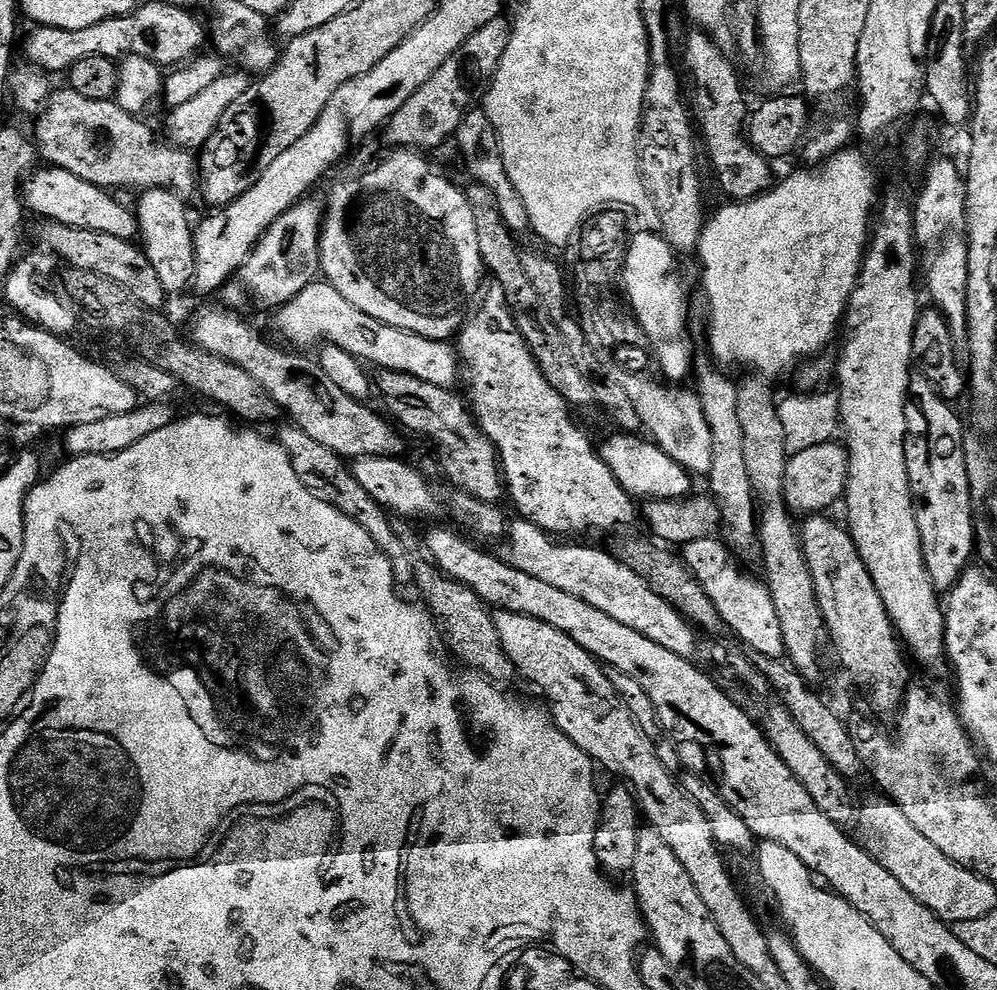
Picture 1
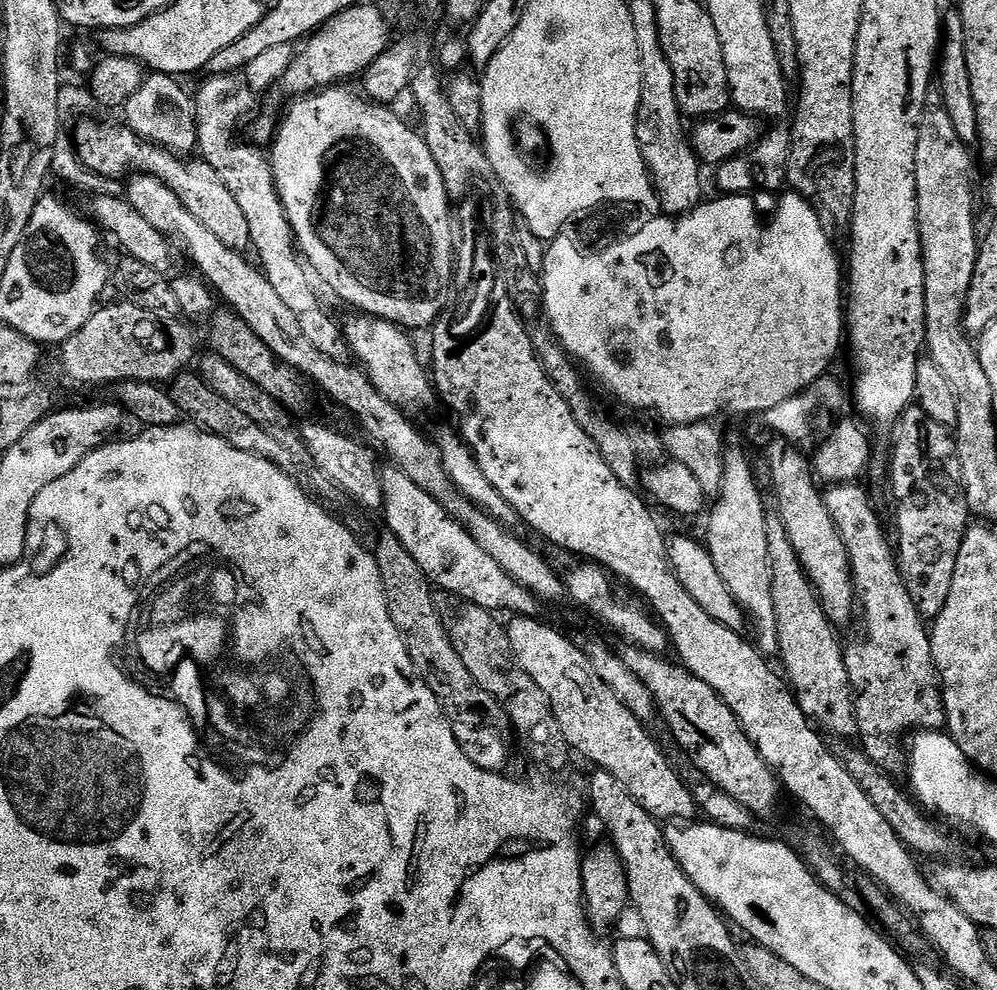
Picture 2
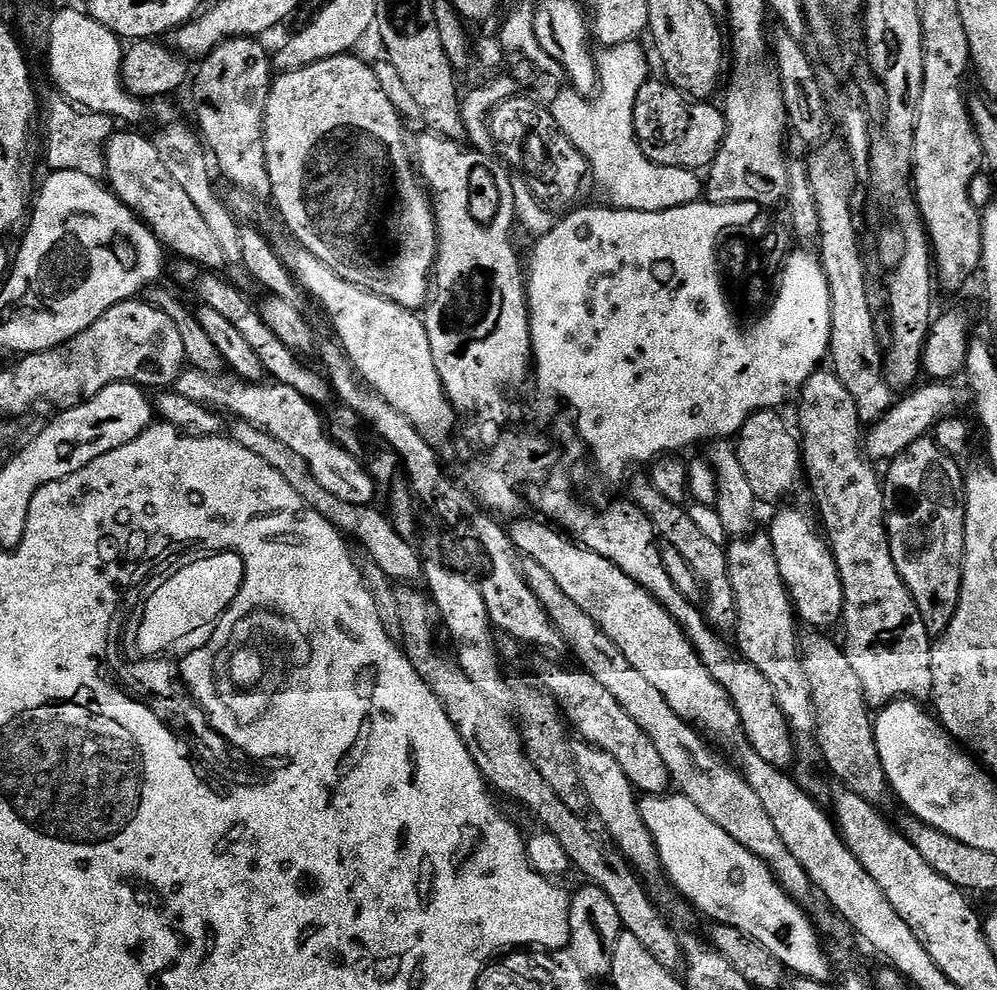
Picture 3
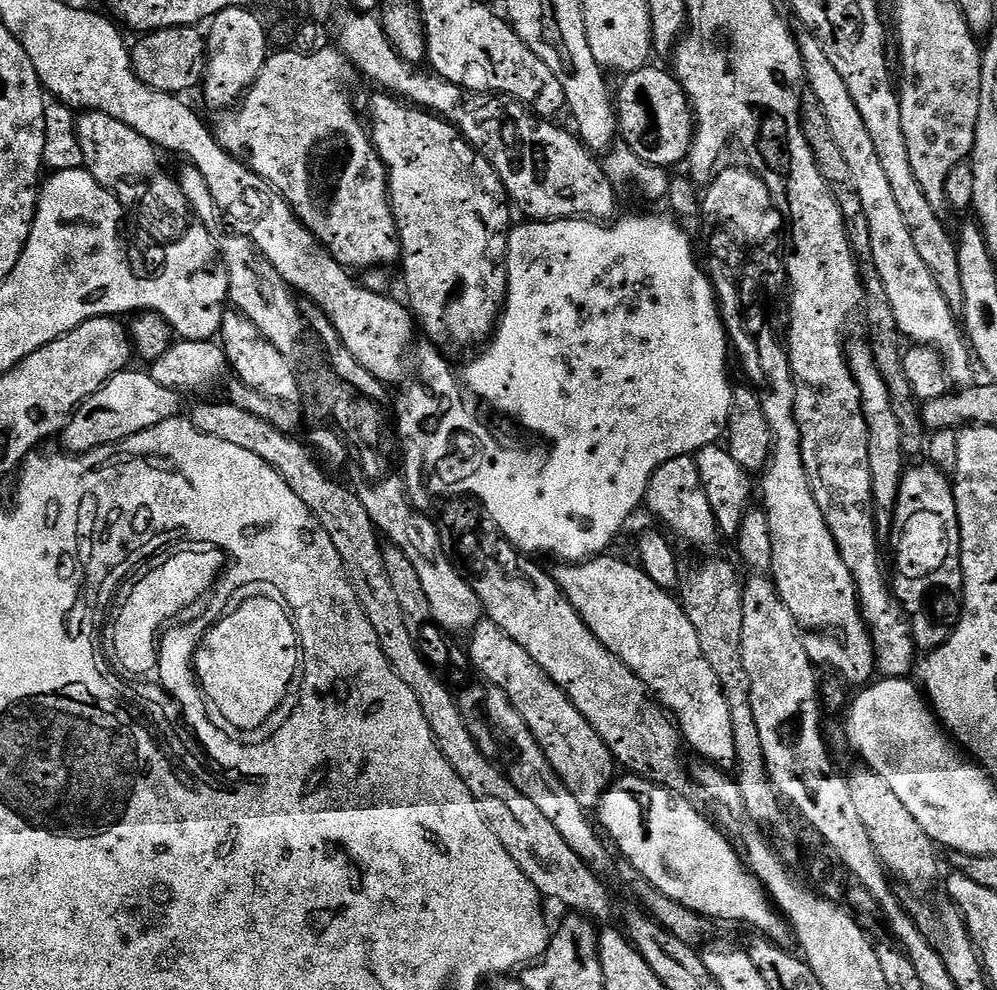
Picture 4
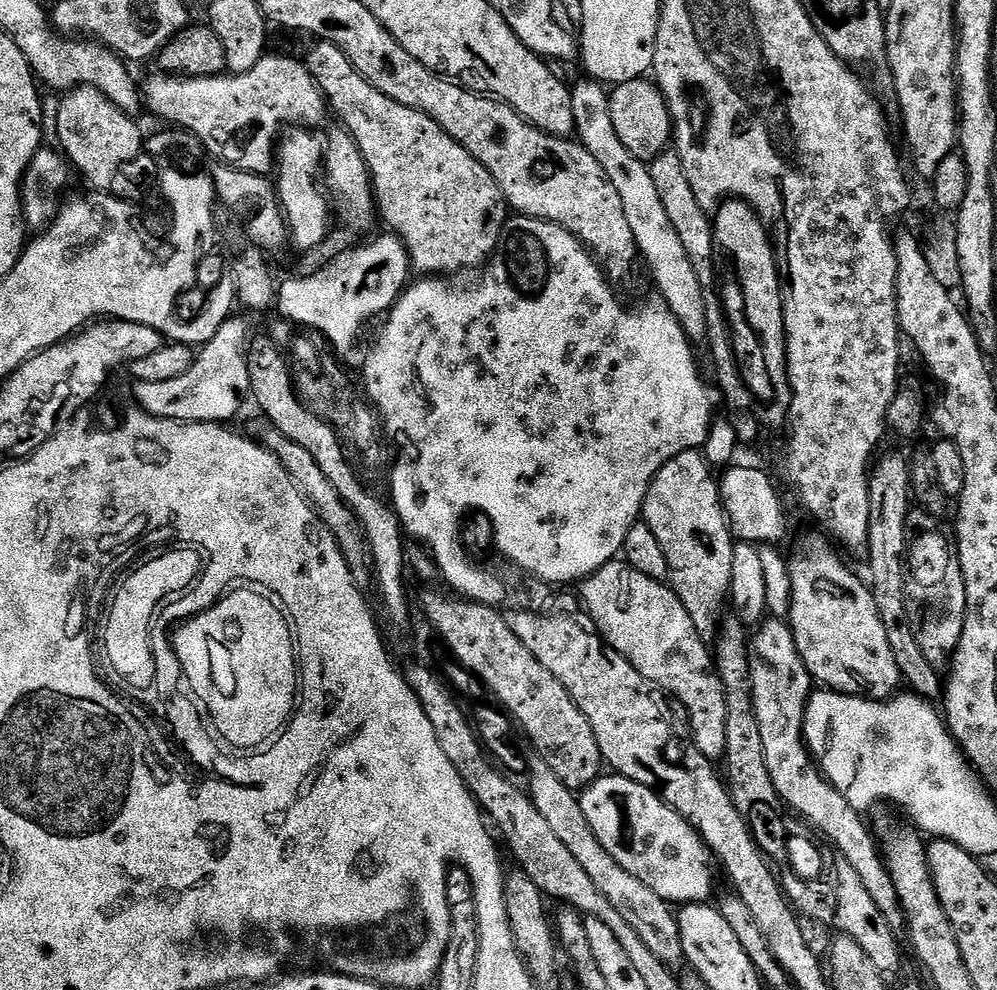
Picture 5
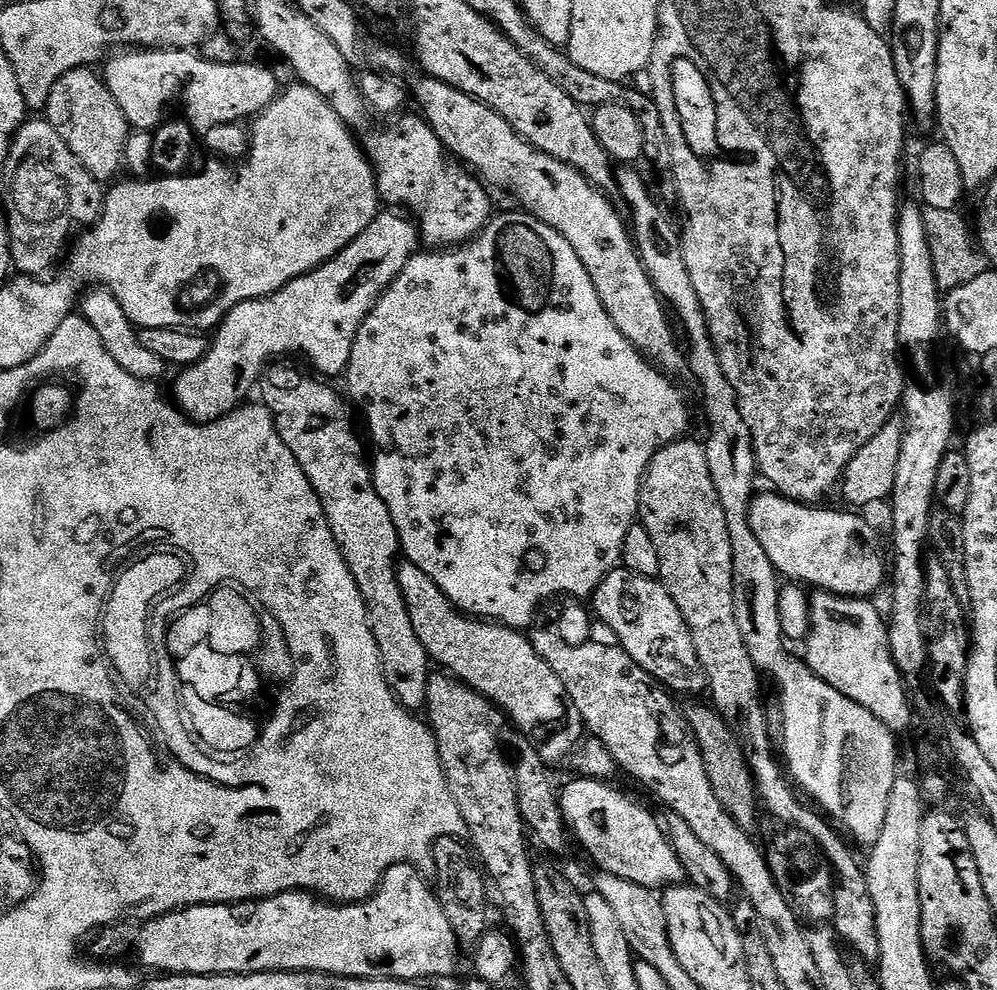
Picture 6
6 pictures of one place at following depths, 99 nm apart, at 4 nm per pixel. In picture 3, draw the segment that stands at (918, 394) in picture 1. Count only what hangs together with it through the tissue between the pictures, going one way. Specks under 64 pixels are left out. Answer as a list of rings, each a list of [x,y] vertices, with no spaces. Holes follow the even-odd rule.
[[[925,438],[898,454],[882,480],[890,554],[933,638],[948,629],[956,613],[964,573],[965,473],[956,464],[957,457],[941,450],[935,439]]]

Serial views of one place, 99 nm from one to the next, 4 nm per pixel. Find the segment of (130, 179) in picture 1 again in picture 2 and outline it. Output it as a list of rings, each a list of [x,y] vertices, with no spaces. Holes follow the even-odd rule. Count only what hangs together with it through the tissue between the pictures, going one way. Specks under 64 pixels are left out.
[[[80,118],[75,121],[77,124],[74,143],[78,158],[90,171],[116,180],[131,177],[133,174],[158,178],[166,182],[166,186],[170,186],[170,190],[174,190],[174,194],[182,198],[182,206],[186,206],[186,210],[190,210],[190,214],[194,214],[194,218],[203,222],[213,234],[218,234],[218,238],[222,238],[226,246],[244,250],[251,245],[246,214],[242,214],[234,194],[230,194],[230,189],[226,187],[226,182],[218,178],[218,170],[214,170],[214,166],[199,158],[176,155],[168,148],[144,140],[127,126],[107,128],[96,120],[88,119],[92,118]]]

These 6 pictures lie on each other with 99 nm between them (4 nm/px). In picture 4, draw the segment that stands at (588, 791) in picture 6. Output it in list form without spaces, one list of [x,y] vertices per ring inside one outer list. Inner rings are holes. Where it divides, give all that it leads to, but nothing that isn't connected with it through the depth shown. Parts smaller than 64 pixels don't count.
[[[624,774],[615,781],[613,787],[600,799],[598,824],[608,831],[607,839],[616,843],[619,855],[633,864],[639,876],[652,883],[667,898],[694,911],[699,916],[707,917],[712,922],[733,920],[736,924],[749,924],[752,930],[763,934],[770,940],[783,941],[777,909],[767,892],[758,882],[739,851],[732,849],[732,844],[688,801],[683,795],[671,792],[668,788],[659,788],[641,780],[639,776]]]

